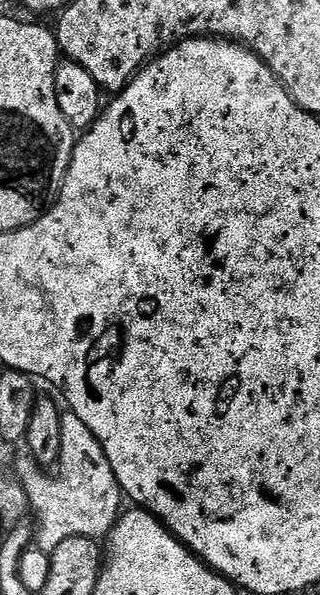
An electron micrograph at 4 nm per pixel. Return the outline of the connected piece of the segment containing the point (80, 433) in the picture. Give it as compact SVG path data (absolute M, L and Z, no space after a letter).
M68 410L62 415L60 458L56 465L58 476L50 477L47 469L33 462L25 463L17 466L16 473L30 503L29 511L38 519L36 547L51 553L66 538L79 536L98 542L109 537L123 511L124 493L116 482L116 474L112 474L112 462L108 462L108 454L104 454L96 434L92 434L74 412Z

